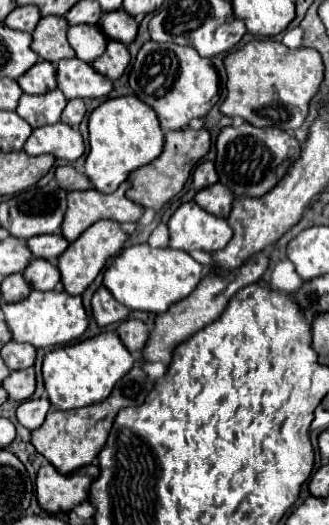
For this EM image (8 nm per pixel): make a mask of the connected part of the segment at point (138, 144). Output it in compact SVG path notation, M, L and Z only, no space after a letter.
M133 95L115 97L101 103L89 115L89 155L85 159L85 175L101 193L115 191L127 175L151 163L163 151L163 131L155 111Z

